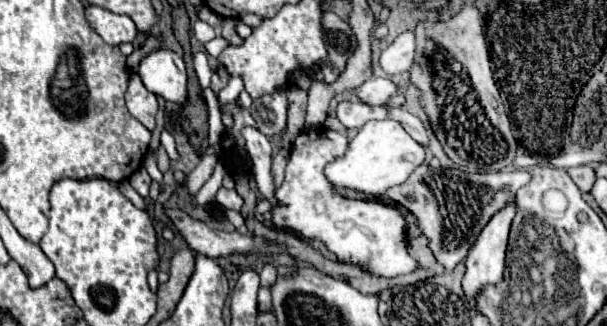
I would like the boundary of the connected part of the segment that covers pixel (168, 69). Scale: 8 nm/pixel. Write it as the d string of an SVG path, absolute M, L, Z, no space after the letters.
M160 48L140 62L138 74L144 86L164 100L184 106L188 100L188 74L184 60L172 50Z

